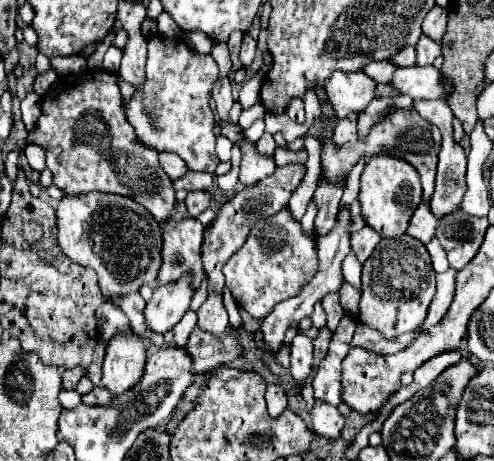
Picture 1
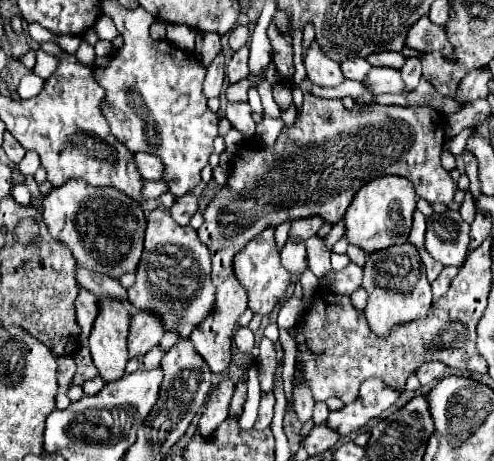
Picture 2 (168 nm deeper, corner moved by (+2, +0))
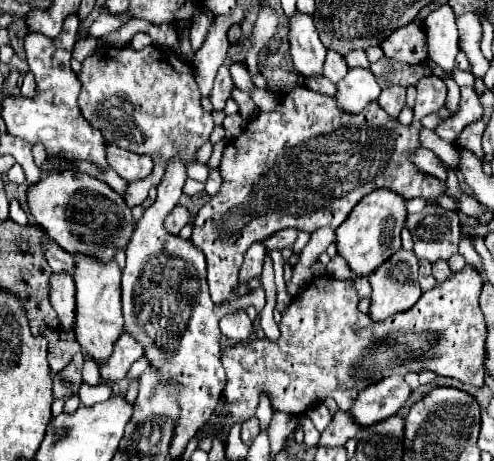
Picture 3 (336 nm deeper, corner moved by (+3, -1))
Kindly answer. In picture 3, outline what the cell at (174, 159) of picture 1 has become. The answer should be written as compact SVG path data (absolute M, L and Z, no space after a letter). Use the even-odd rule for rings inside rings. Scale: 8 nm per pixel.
M106 142L106 160L108 160L108 166L114 168L116 174L128 182L144 180L152 172L150 156L140 156L140 154L120 150L116 144L110 144L110 142Z

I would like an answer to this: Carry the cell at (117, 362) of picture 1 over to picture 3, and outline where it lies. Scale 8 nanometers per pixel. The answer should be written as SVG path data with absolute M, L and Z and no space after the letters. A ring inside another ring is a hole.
M74 256L74 284L76 284L76 322L74 332L76 340L86 354L90 354L96 362L110 358L114 342L120 338L124 330L122 320L122 304L120 304L120 268L116 260L102 264L90 256Z

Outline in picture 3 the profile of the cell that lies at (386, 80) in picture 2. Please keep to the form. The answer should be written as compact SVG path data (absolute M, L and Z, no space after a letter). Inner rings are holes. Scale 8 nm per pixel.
M350 68L350 72L336 84L336 104L342 108L342 112L358 114L362 112L370 102L378 100L380 86L374 80L374 74L368 72L368 68Z

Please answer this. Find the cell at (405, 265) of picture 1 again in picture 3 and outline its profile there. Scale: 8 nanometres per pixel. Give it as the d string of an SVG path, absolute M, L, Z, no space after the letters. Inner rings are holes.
M398 250L374 274L370 274L368 280L372 284L370 318L376 320L376 322L386 320L392 314L398 314L398 312L412 308L418 302L418 298L422 296L422 290L420 290L420 284L418 284L418 258L414 256L414 252Z

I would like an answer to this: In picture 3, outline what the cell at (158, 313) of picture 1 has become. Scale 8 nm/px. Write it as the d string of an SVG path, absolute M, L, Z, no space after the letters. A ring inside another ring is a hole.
M122 334L114 342L114 352L110 360L102 360L100 364L100 382L102 384L116 384L126 376L130 366L142 356L142 346L128 334Z

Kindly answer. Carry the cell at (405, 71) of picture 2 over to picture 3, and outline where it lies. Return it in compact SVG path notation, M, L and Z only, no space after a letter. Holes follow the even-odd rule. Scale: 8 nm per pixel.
M390 86L386 90L382 90L378 104L382 110L386 110L390 116L400 116L400 110L404 108L404 100L406 100L406 88L402 86Z

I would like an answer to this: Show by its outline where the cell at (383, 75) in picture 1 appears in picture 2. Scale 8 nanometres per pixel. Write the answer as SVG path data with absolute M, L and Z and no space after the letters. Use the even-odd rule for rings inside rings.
M353 59L353 61L343 61L341 69L347 79L363 81L367 77L367 71L371 71L371 65L367 59Z

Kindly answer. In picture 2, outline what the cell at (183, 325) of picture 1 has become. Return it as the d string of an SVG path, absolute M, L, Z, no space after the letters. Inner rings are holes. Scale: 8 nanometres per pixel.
M157 345L155 349L151 349L151 351L143 357L143 369L153 369L153 367L157 367L157 365L161 363L163 355L165 355L165 351L163 351L159 345Z

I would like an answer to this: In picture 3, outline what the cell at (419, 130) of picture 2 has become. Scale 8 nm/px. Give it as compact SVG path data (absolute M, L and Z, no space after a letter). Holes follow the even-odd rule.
M424 76L422 80L418 80L416 90L418 90L418 100L416 100L416 110L414 110L414 122L412 122L412 126L402 126L398 120L394 120L392 116L388 116L388 114L378 106L378 102L368 104L368 106L364 108L362 114L354 116L354 114L346 114L346 112L338 110L332 96L324 96L324 94L312 92L312 90L308 90L308 88L292 88L290 92L284 94L284 98L282 98L280 104L276 106L276 110L272 110L272 112L258 112L258 114L248 122L246 130L244 130L238 138L234 138L234 140L230 140L230 142L226 144L224 154L222 154L222 162L220 162L220 168L218 168L218 170L220 170L220 176L222 176L220 192L218 192L216 196L212 196L212 198L200 208L200 212L196 214L196 218L194 218L194 222L192 222L192 236L190 236L192 244L198 246L198 248L202 248L202 252L204 252L204 256L206 256L206 272L208 272L208 274L206 274L206 280L208 280L210 298L214 300L214 304L222 304L222 302L230 296L230 292L236 288L236 284L238 284L238 268L240 268L240 264L242 264L244 252L246 252L254 242L260 242L260 240L272 236L274 232L278 232L278 230L282 230L282 228L298 228L298 230L304 230L304 232L314 232L314 230L318 230L318 228L322 228L322 226L338 228L338 226L348 218L348 214L352 212L352 208L354 208L366 194L370 194L370 192L374 192L374 190L380 190L380 188L386 188L386 190L390 190L390 192L396 192L396 194L400 194L400 196L406 198L406 200L416 198L416 196L420 196L420 198L424 198L424 200L430 200L430 198L438 198L438 196L444 194L446 184L444 184L442 180L434 178L434 176L424 176L420 170L416 170L414 164L408 160L408 152L420 148L418 132L420 132L420 128L422 128L422 124L420 124L422 116L426 116L426 114L430 114L430 112L436 112L436 110L440 110L440 108L444 106L444 100L446 100L446 84L444 84L442 78Z

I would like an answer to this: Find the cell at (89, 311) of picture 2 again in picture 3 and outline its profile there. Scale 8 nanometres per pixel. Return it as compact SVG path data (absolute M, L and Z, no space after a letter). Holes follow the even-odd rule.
M70 274L50 276L50 304L54 304L62 328L70 330L74 326L74 280Z

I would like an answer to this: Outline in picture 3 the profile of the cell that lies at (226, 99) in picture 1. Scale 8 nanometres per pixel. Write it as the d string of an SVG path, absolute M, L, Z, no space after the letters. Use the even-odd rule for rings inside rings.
M236 6L232 14L214 16L214 22L210 24L210 30L206 34L202 48L196 50L192 68L194 68L194 76L198 80L198 86L204 98L208 98L214 84L214 76L226 58L226 50L230 46L226 40L226 32L232 26L240 26L242 20L244 20L244 10L240 6Z

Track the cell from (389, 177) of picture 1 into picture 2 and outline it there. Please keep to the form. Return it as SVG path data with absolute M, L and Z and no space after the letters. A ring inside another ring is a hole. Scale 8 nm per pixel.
M385 175L383 179L373 179L359 189L359 195L351 201L347 215L343 217L345 223L345 237L349 243L361 247L367 253L405 243L411 231L411 221L417 205L415 187L411 187L409 179L399 179L399 175Z

